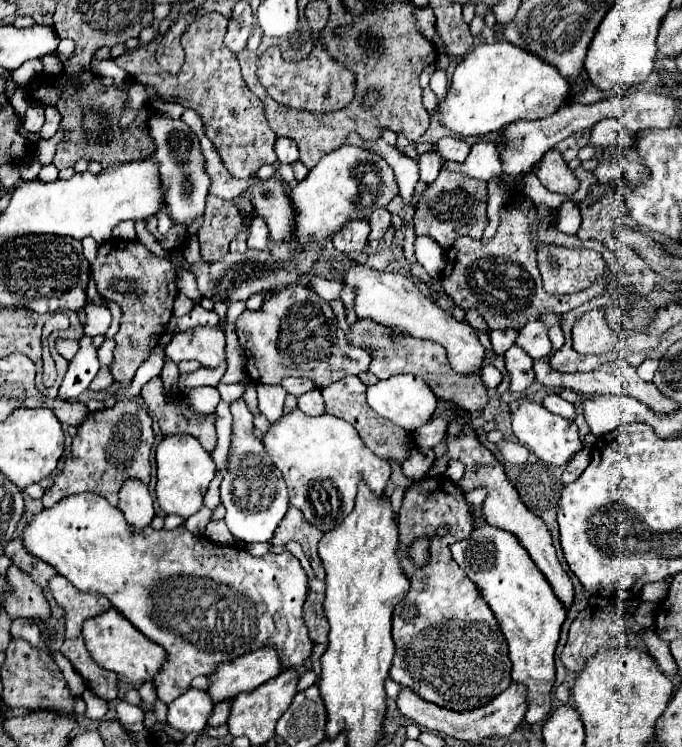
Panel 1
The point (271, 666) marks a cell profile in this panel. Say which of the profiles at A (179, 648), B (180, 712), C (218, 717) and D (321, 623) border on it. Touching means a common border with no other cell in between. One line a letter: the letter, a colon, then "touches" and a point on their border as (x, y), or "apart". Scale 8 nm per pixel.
A: touches (252, 651)
B: touches (211, 695)
C: touches (224, 700)
D: apart

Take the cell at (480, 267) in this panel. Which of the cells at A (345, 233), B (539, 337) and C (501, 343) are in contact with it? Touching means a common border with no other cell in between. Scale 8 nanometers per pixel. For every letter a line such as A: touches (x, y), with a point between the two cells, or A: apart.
A: apart
B: touches (528, 323)
C: touches (504, 329)

